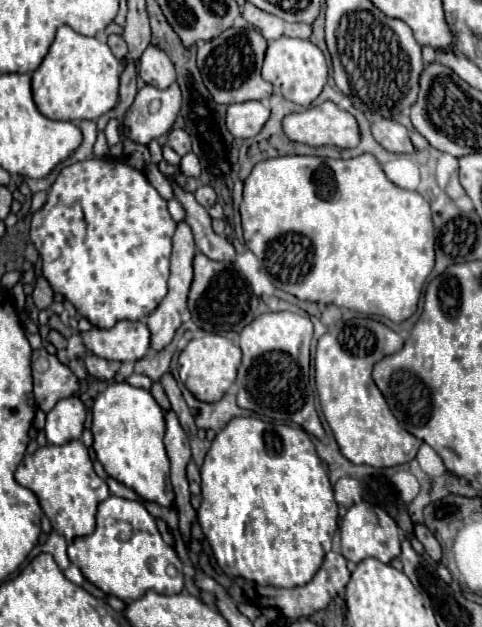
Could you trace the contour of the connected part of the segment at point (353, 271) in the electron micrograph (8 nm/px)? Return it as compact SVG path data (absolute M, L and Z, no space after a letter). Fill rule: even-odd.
M362 154L350 160L334 160L334 158L318 158L318 156L280 156L280 158L268 158L264 162L258 162L252 168L252 174L244 180L243 200L239 208L244 242L246 246L260 258L262 268L272 276L272 284L284 292L294 294L298 300L310 300L316 304L336 304L344 306L354 312L362 312L366 317L381 322L388 326L388 320L392 322L404 322L416 312L422 286L432 272L435 264L435 242L432 211L428 200L424 200L418 192L398 188L392 184L380 162L372 154Z

